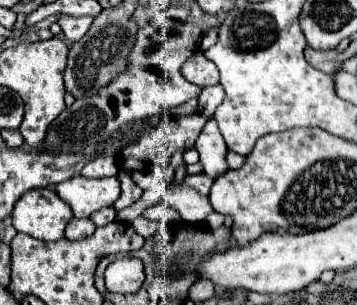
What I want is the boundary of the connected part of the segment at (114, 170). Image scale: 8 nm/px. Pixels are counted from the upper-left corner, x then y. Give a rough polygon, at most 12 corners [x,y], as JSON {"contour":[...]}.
{"contour":[[117,157],[89,161],[83,177],[111,177],[119,173]]}

